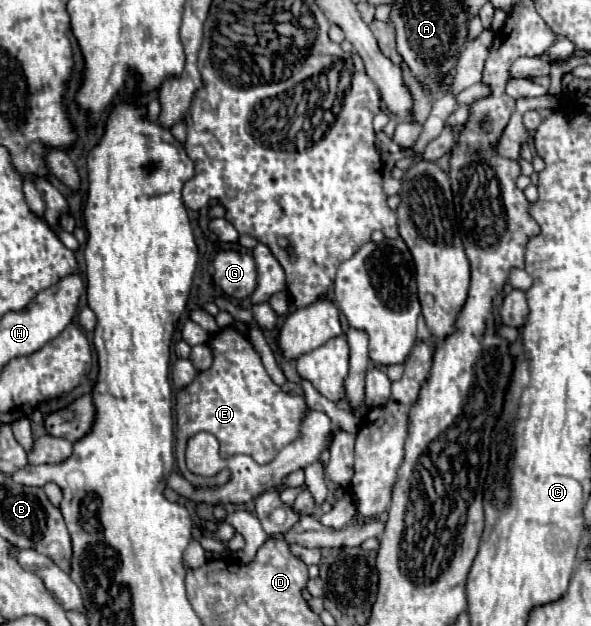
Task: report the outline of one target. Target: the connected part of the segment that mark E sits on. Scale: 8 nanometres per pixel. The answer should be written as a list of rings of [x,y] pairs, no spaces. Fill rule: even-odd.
[[[224,327],[220,333],[210,337],[208,345],[214,351],[214,363],[210,369],[202,371],[196,381],[188,387],[178,391],[176,395],[176,417],[178,417],[178,431],[176,431],[176,463],[180,473],[194,485],[194,487],[222,487],[230,481],[230,471],[224,469],[216,477],[204,479],[194,477],[184,465],[184,449],[188,437],[198,431],[212,433],[220,441],[220,455],[250,455],[256,463],[264,465],[270,463],[276,453],[288,445],[288,441],[298,437],[298,429],[302,423],[304,413],[308,411],[306,401],[298,395],[284,393],[272,379],[266,375],[264,365],[258,353],[252,349],[250,341],[234,331],[232,327]]]

